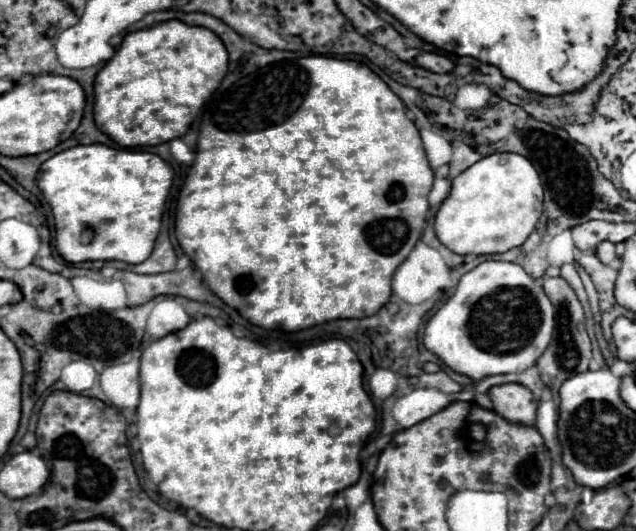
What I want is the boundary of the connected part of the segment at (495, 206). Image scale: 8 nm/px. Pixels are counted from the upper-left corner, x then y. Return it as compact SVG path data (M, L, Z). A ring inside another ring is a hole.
M515 152L491 154L469 166L453 180L453 188L435 216L435 234L441 244L445 244L451 252L461 256L499 254L521 246L533 232L541 212L543 212L543 186L539 172L533 168L533 164L525 156Z

